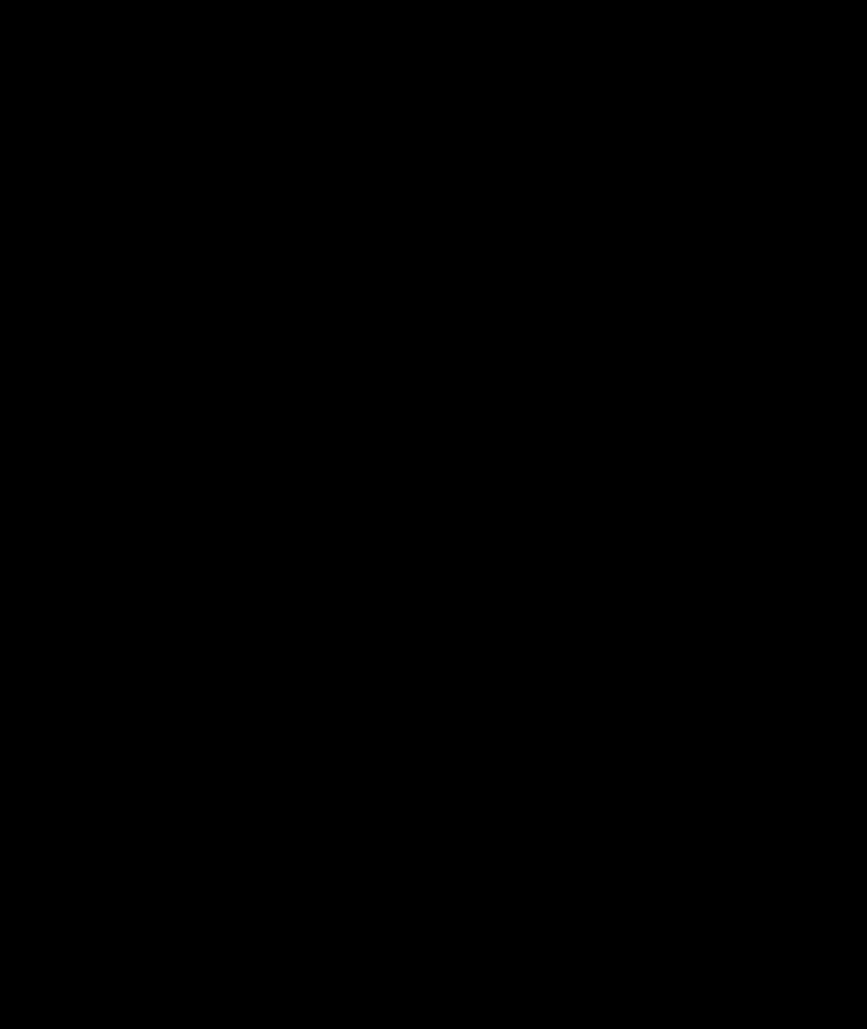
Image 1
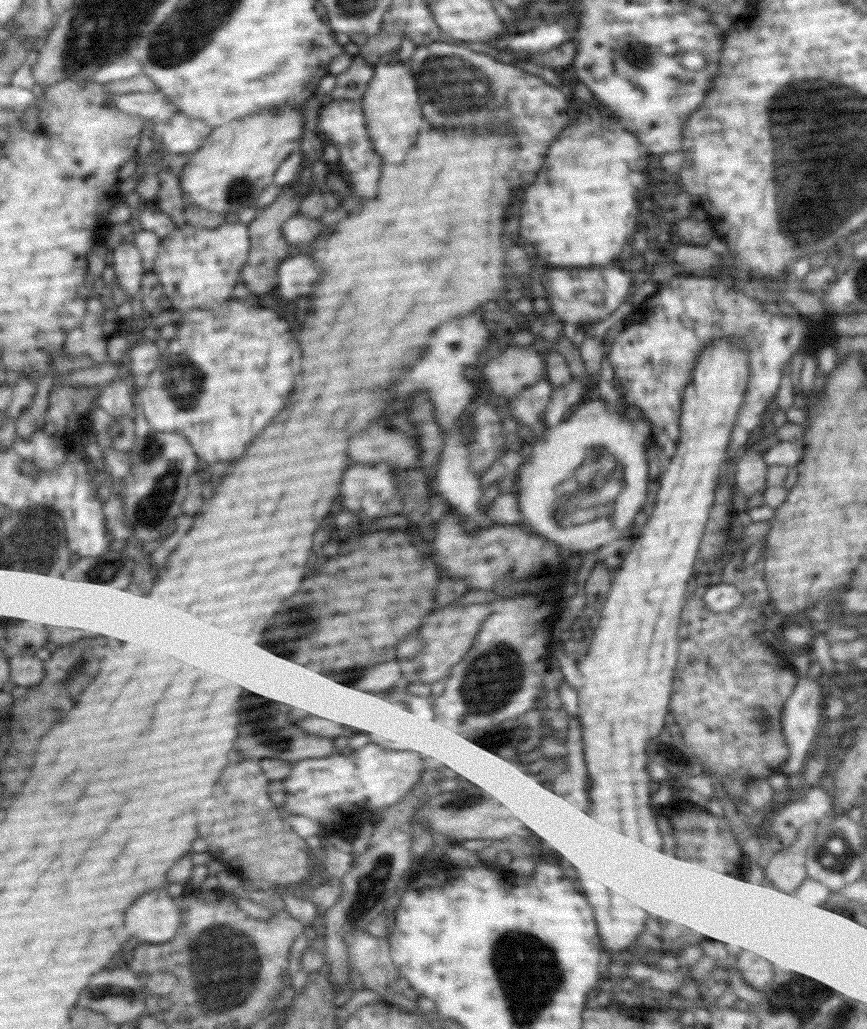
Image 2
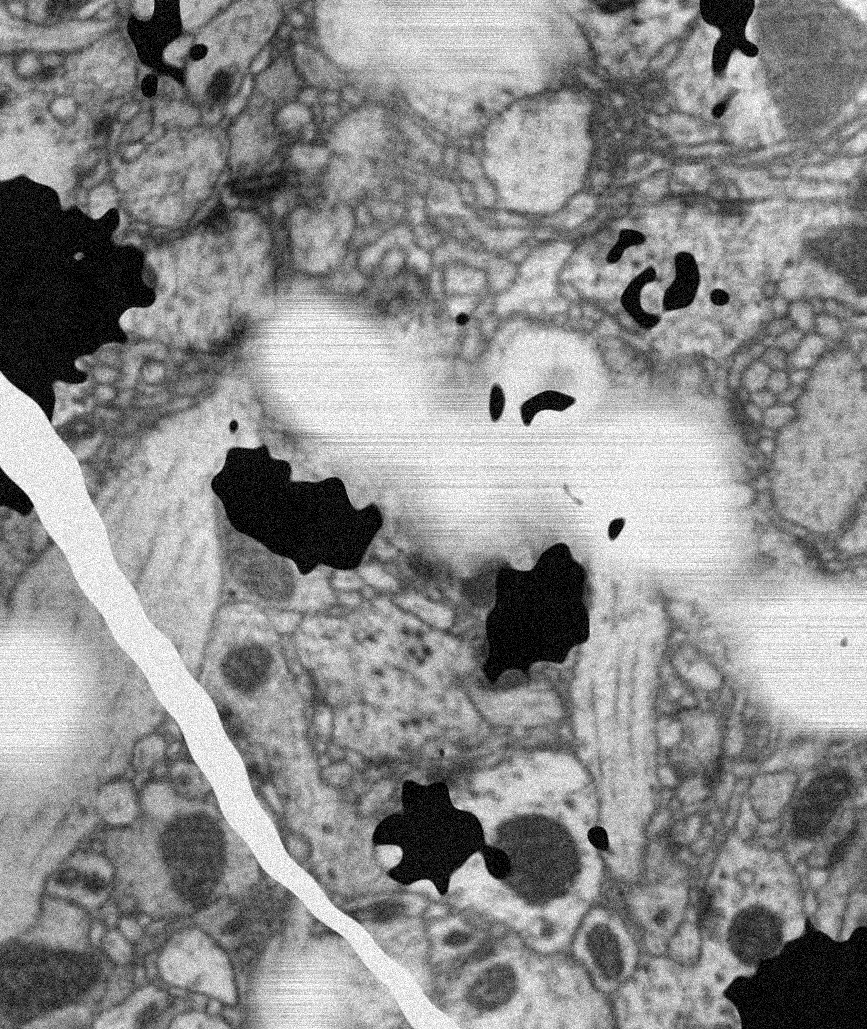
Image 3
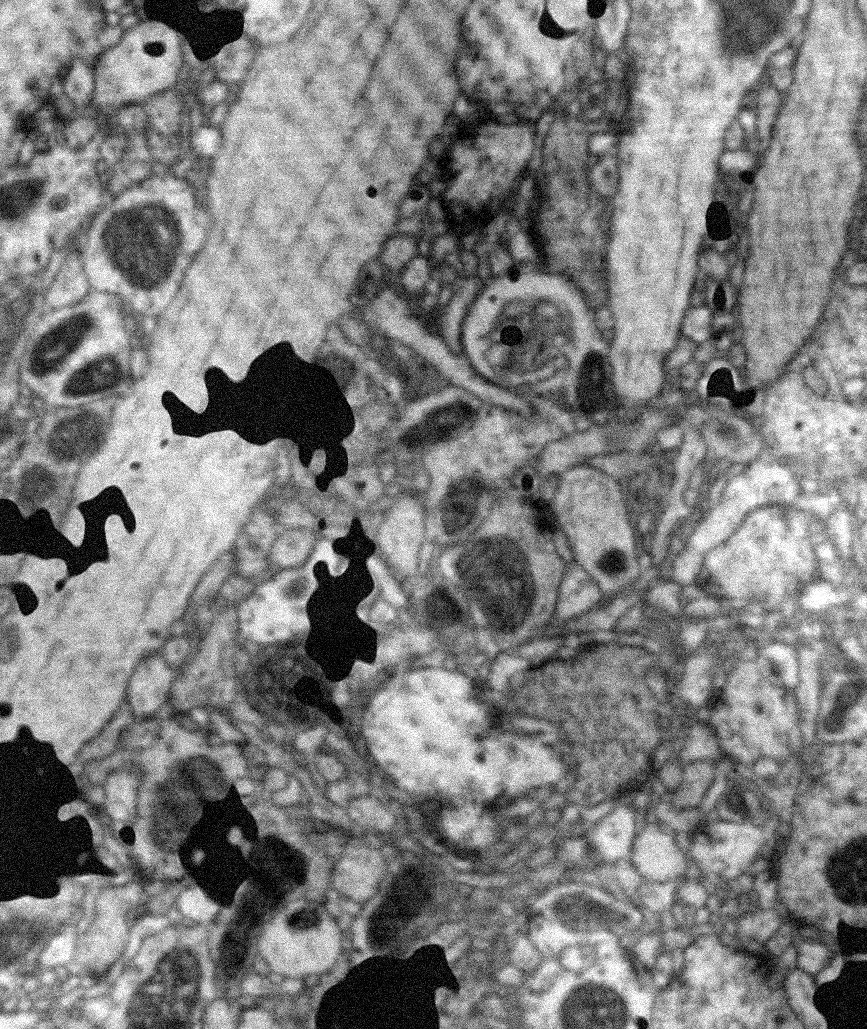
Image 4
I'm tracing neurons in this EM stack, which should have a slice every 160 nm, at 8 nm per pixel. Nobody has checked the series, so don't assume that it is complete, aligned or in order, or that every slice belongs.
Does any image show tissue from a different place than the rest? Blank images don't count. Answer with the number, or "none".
none

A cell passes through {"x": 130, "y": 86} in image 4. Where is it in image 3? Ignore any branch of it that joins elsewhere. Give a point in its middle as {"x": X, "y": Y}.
{"x": 221, "y": 53}

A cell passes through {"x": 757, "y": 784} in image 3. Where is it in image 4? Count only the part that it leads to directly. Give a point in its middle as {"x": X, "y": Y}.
{"x": 696, "y": 779}

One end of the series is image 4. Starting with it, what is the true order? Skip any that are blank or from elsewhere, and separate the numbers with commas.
4, 2, 3

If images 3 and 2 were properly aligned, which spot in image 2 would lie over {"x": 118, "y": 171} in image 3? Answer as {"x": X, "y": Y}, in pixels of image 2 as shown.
{"x": 136, "y": 247}

